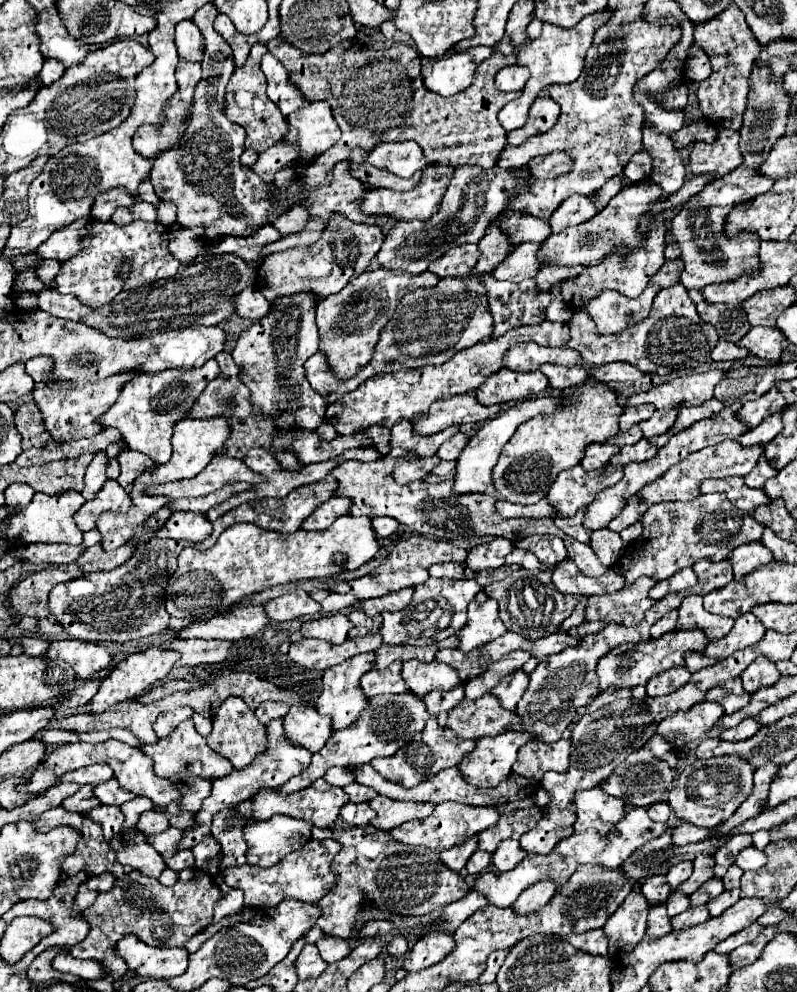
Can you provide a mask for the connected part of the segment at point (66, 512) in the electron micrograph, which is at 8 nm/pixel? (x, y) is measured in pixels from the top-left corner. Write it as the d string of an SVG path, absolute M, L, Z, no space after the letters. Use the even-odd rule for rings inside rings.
M66 490L64 494L56 494L56 496L48 496L48 494L34 494L32 502L22 508L20 512L10 516L10 526L8 530L4 530L2 534L8 540L22 540L24 544L34 544L34 542L64 542L64 544L80 544L82 542L82 530L76 526L74 522L74 514L76 510L84 504L84 498L80 492L74 490Z

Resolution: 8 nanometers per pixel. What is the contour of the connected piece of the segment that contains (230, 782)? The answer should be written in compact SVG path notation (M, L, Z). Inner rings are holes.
M272 720L268 724L268 748L264 750L264 754L258 754L250 766L246 768L234 769L232 774L224 776L224 778L218 778L218 780L212 780L212 792L210 796L204 800L202 804L202 810L198 814L194 814L194 820L196 824L188 830L184 830L184 838L180 840L180 846L188 846L188 848L194 848L196 844L202 842L204 836L210 834L210 826L212 826L212 818L222 812L222 810L228 810L228 808L236 808L240 802L252 798L258 790L262 788L278 788L282 786L288 778L300 774L308 764L310 764L310 758L312 754L300 746L294 746L290 744L286 738L284 738L284 728L282 728L282 720Z

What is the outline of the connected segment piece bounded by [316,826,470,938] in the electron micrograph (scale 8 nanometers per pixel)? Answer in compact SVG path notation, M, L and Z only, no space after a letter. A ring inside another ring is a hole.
M356 826L352 830L334 832L334 838L342 844L340 854L336 854L332 862L336 886L316 904L322 910L322 916L316 924L324 934L342 938L354 936L356 914L366 896L386 912L424 916L464 898L470 892L466 880L458 872L448 870L436 852L424 846L412 848L398 844L388 838L384 830L376 830L374 826Z

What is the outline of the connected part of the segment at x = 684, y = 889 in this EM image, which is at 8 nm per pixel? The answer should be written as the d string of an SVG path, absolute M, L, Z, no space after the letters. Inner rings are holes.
M698 854L694 858L694 872L692 876L688 878L688 882L684 882L684 886L678 886L676 890L672 892L682 892L686 896L690 896L692 892L698 890L700 884L704 884L706 880L710 880L714 874L712 874L712 866L714 866L714 858L708 856L708 854Z

